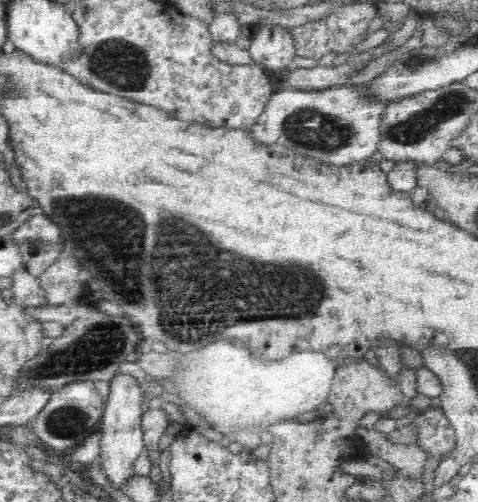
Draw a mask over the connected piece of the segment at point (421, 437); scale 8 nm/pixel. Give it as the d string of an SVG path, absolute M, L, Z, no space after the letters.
M441 406L437 408L424 407L424 413L416 416L413 423L416 426L416 432L418 432L414 445L425 452L425 459L427 460L425 471L427 472L430 460L441 460L442 462L446 456L450 456L450 452L456 449L455 429L450 425L449 419L445 416Z

